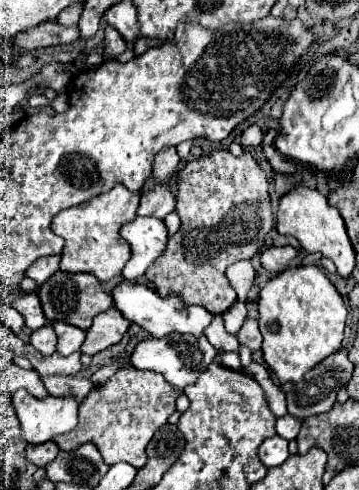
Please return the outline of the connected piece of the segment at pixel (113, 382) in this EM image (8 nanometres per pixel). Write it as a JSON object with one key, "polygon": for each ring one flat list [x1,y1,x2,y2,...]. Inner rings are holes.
{"polygon":[[135,367,119,369,105,385,95,387,87,399,79,405,79,423,73,431,57,435,53,441,63,449,71,451,83,443,93,443,99,447,105,463,113,465,125,461,137,469,147,463,145,447,153,433,167,423,169,415,175,411,175,401,181,393,163,379,161,373,139,371]]}

